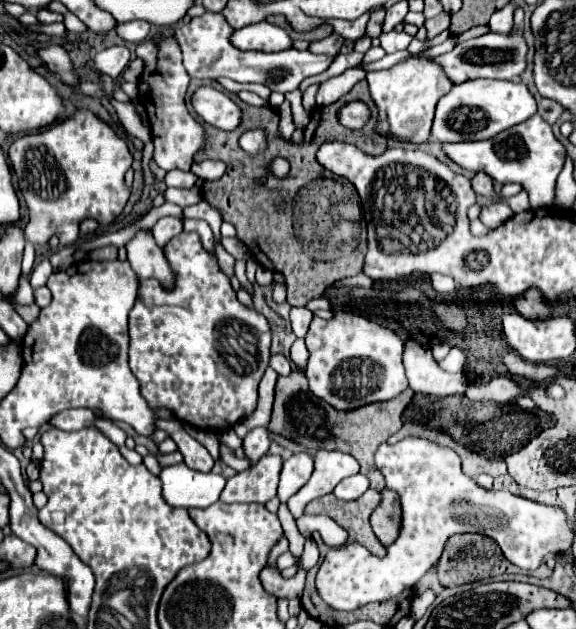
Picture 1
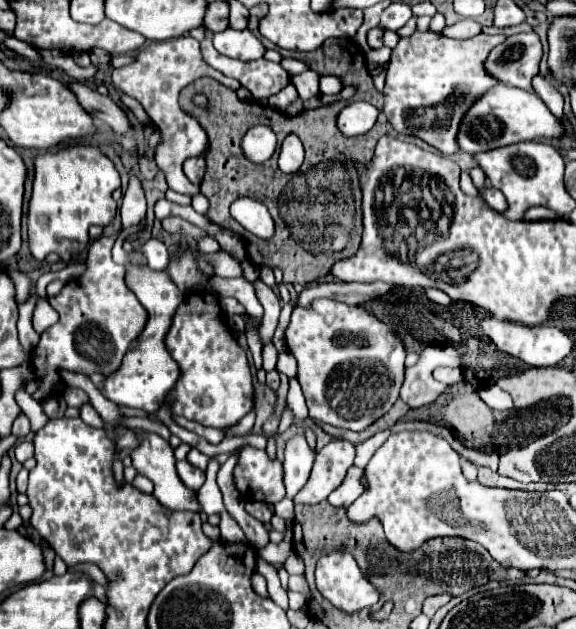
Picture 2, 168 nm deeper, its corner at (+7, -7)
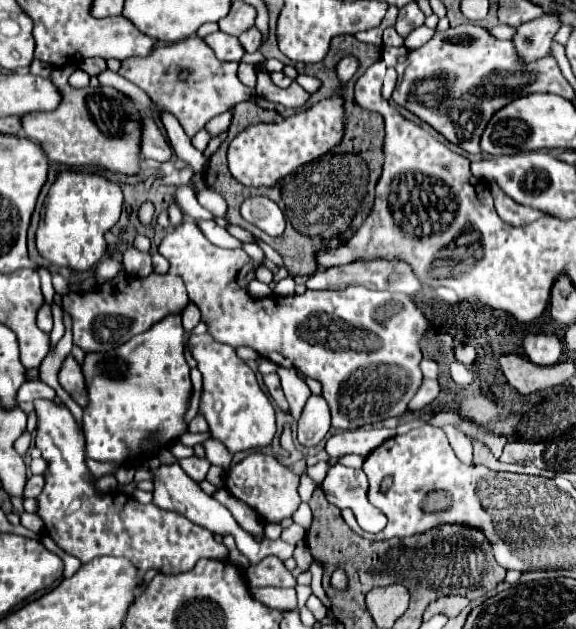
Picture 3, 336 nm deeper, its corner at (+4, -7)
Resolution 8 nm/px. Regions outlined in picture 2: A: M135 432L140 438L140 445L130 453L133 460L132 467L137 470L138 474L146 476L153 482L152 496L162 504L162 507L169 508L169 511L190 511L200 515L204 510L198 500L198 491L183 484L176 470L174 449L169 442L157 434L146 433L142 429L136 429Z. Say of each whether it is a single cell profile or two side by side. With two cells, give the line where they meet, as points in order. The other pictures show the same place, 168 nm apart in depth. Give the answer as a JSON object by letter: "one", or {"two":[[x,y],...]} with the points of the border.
{"A":"one"}

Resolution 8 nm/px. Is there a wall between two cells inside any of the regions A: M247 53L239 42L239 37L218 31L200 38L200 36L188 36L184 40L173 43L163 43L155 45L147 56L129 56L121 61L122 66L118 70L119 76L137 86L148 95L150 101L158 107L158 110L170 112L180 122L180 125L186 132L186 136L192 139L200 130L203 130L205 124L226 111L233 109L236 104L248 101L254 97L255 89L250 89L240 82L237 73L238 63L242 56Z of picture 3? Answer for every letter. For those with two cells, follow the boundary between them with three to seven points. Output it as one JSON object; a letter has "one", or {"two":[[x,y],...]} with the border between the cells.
{"A":{"two":[[203,39],[217,59],[235,61],[237,63]]}}

